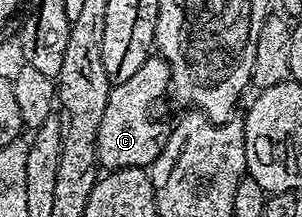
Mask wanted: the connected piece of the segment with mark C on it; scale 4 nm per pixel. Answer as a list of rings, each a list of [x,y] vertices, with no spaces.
[[[153,53],[148,56],[142,69],[131,75],[127,81],[115,84],[108,94],[106,113],[102,115],[102,125],[98,131],[99,166],[108,171],[117,171],[123,167],[151,168],[152,162],[162,153],[165,132],[156,131],[152,124],[152,106],[156,99],[170,91],[172,65],[167,59]]]

